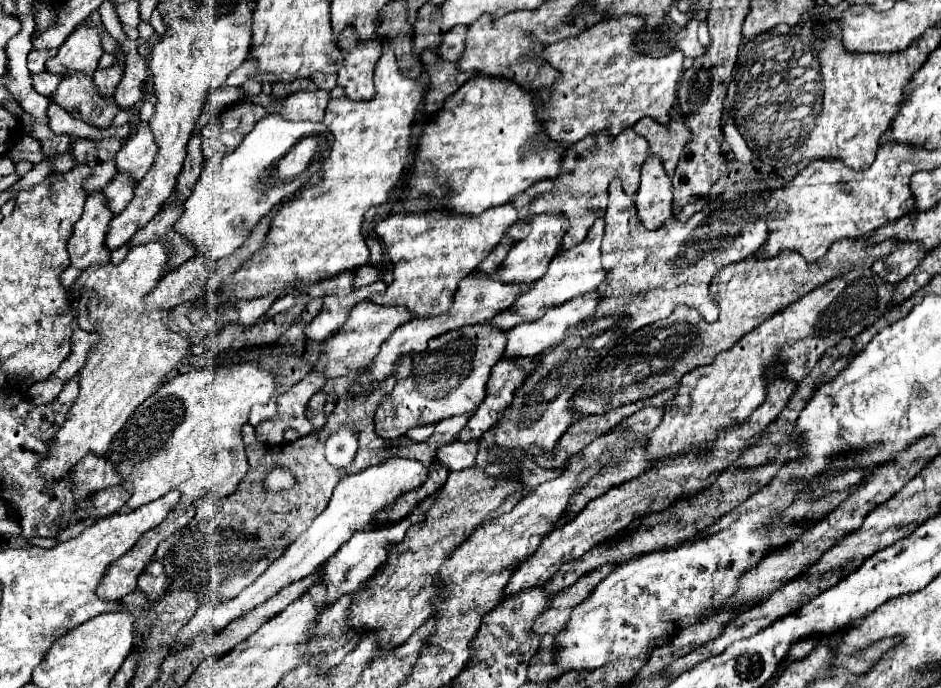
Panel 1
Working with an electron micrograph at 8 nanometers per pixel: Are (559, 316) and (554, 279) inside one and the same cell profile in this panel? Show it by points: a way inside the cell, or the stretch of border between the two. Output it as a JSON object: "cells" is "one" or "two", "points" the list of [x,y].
{"cells":"two","points":[[506,332],[520,323],[540,319],[540,317],[546,314],[548,309],[559,307],[578,295],[595,292]]}

